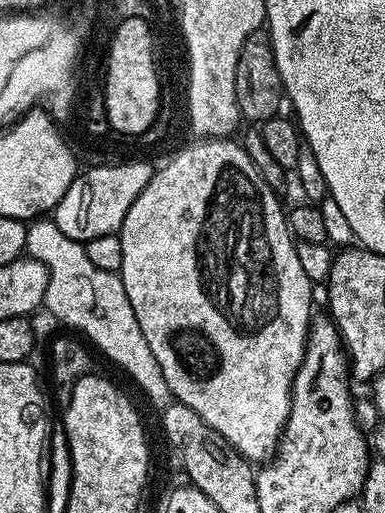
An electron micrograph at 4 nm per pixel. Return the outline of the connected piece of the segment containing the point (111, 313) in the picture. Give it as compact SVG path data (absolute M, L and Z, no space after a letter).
M34 220L27 225L26 250L38 250L36 258L46 266L45 309L50 309L64 325L86 334L91 343L86 342L104 357L111 358L158 408L169 406L172 401L170 389L140 332L140 324L136 324L121 277L115 271L96 268L96 264L88 260L85 245L64 236L53 220Z

